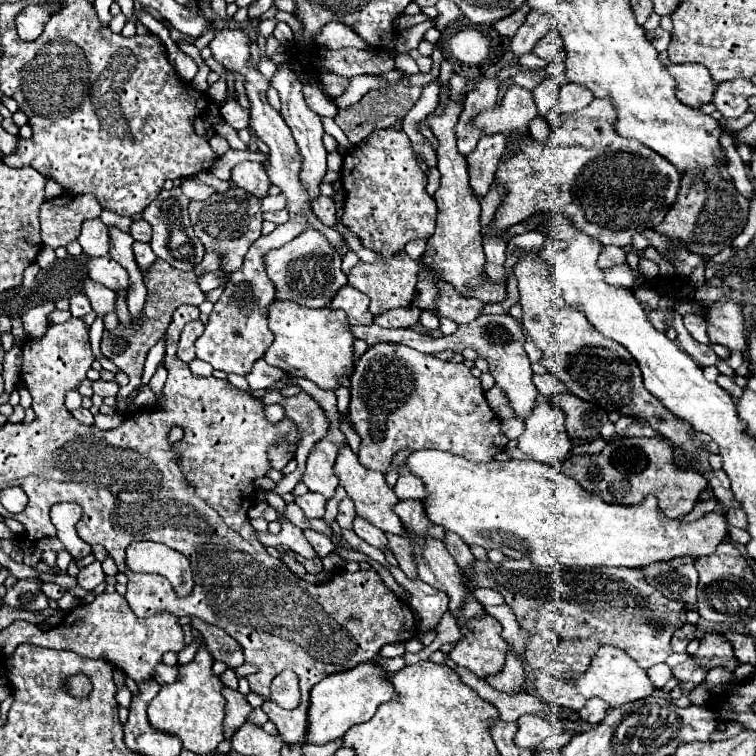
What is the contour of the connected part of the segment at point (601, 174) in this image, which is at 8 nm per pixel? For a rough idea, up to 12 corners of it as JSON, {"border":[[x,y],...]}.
{"border":[[606,99],[546,145],[518,137],[490,235],[562,211],[630,245],[676,199],[678,169],[614,131]]}

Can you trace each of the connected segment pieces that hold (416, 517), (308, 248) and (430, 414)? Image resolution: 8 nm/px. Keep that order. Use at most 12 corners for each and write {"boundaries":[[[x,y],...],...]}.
{"boundaries":[[[400,501],[394,513],[418,541],[444,539],[444,527],[428,521],[420,501]],[[306,229],[264,255],[276,299],[328,307],[342,257]],[[402,343],[356,361],[360,463],[406,447],[492,461],[508,443],[464,363]]]}

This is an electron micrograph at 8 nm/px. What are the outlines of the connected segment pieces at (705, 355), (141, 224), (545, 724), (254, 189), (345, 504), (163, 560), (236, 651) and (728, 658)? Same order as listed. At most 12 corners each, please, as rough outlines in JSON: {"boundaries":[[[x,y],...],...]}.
{"boundaries":[[[674,315],[672,327],[678,345],[702,367],[718,361],[708,345],[686,331],[682,315]],[[144,219],[132,223],[136,241],[148,243],[152,235],[150,223]],[[522,715],[516,747],[534,749],[554,733],[550,721],[536,715]],[[256,161],[234,165],[230,181],[256,197],[270,187],[264,167]],[[348,497],[338,505],[336,523],[352,529],[356,517],[354,503]],[[162,543],[128,547],[132,571],[164,575],[176,595],[192,593],[190,561]],[[198,617],[192,627],[202,633],[214,659],[232,669],[244,663],[240,645],[230,635]],[[706,633],[696,655],[708,669],[734,671],[738,659],[720,633]]]}

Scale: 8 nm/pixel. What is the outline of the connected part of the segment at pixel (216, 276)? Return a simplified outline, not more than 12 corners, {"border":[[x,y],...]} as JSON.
{"border":[[220,271],[198,277],[198,285],[204,293],[226,283]]}

